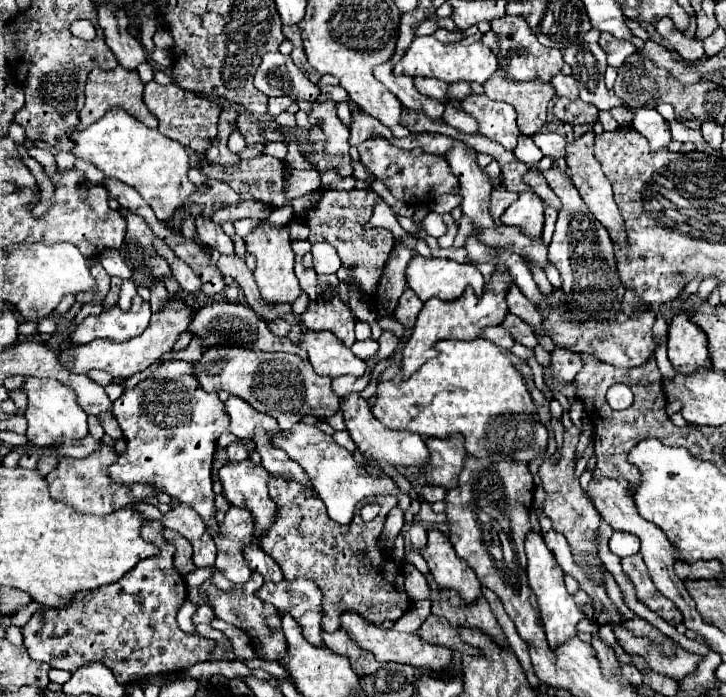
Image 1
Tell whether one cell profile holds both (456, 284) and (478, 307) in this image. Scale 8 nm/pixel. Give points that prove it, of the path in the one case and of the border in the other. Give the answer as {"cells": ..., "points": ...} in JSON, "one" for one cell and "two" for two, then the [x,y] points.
{"cells":"two","points":[[424,303],[430,301],[430,298],[439,298],[439,301],[444,302],[458,301],[469,288],[475,294],[475,297],[482,297],[486,283]]}

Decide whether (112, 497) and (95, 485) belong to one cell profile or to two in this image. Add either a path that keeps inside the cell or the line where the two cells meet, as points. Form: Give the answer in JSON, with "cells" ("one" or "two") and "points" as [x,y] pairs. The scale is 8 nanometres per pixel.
{"cells":"one","points":[[103,490]]}

